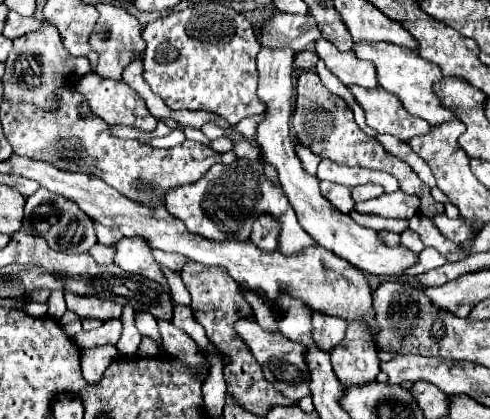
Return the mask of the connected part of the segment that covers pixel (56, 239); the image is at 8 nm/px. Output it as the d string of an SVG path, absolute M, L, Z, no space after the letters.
M40 187L34 195L30 195L26 199L22 227L30 235L46 239L46 243L54 251L62 251L62 253L88 253L88 249L96 243L92 219L84 211L80 211L80 207L74 201L70 201L62 195L50 193L44 187Z

